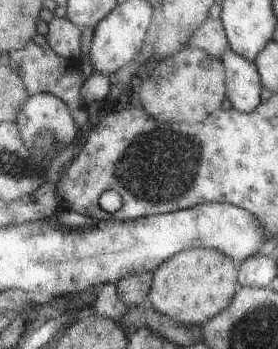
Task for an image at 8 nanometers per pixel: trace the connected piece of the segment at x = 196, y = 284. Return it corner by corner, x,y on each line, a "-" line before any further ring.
201,247
175,253
152,273
132,274
123,277
116,285
120,299
129,307
147,303
181,325
200,327
230,305
239,287
237,263
222,252

